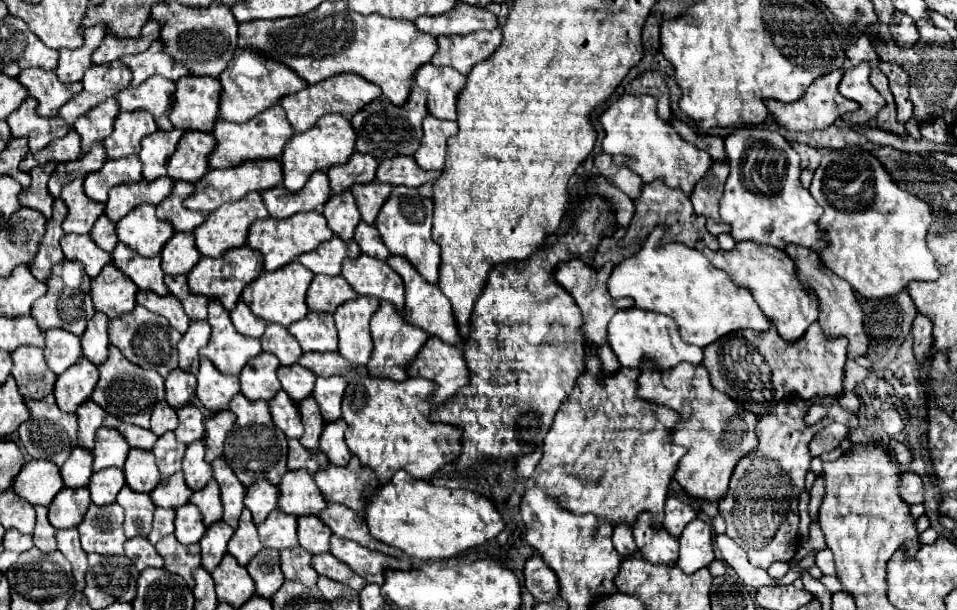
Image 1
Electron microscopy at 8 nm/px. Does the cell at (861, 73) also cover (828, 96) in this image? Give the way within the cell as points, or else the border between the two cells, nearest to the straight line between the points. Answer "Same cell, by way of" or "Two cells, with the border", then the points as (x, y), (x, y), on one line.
Two cells, with the border (840, 119), (843, 114), (859, 109), (858, 102), (845, 98), (838, 91), (839, 82), (844, 76), (844, 69)

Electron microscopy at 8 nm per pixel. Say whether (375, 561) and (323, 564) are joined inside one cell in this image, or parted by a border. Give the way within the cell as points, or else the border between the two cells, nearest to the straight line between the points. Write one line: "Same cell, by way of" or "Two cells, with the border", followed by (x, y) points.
Two cells, with the border (330, 552), (337, 560), (347, 564), (355, 574), (363, 577), (366, 583)

